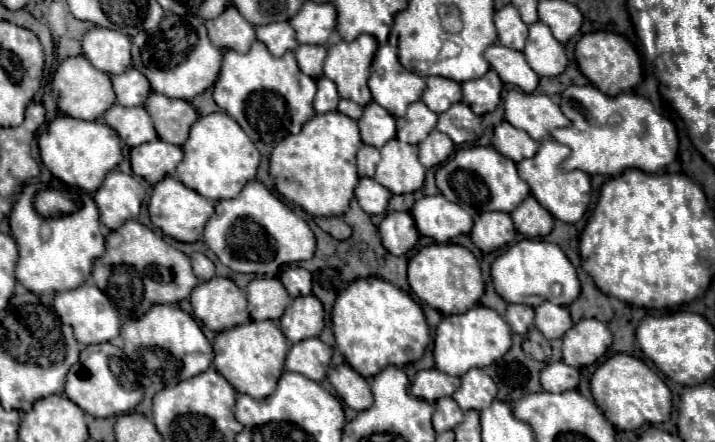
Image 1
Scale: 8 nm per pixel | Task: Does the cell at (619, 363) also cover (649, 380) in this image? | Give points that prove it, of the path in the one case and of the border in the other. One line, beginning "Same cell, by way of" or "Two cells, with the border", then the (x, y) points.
Same cell, by way of (649, 376)

